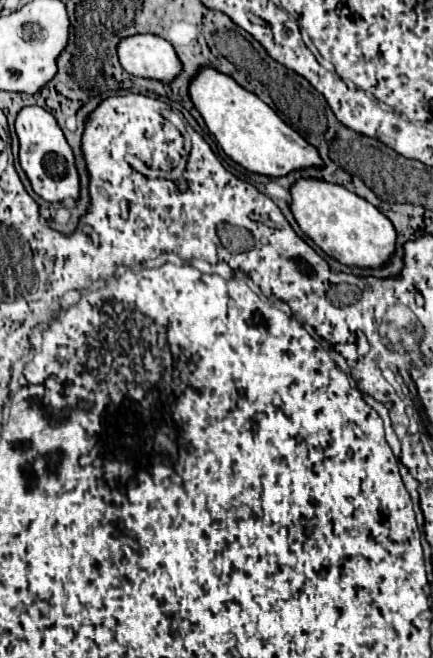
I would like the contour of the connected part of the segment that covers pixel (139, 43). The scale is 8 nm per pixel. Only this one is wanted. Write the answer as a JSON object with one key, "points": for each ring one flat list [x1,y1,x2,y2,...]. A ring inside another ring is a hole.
{"points":[[138,34,122,40,118,58,128,74,164,84,170,84,182,72,182,62,174,46,156,34]]}

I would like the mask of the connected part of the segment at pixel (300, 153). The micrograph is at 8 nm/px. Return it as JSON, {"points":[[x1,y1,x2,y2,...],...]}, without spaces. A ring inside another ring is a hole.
{"points":[[210,68,200,70,190,84,190,98,226,156,248,172,278,178,302,168,324,168,324,160,312,144,292,130,256,94,238,86,230,76]]}

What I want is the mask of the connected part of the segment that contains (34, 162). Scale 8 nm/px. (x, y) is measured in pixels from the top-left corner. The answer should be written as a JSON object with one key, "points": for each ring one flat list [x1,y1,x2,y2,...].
{"points":[[40,106,24,108,16,118,16,134,20,138,20,166,32,182,38,196,48,202,64,202,80,198,80,176,74,152,64,138,56,118]]}

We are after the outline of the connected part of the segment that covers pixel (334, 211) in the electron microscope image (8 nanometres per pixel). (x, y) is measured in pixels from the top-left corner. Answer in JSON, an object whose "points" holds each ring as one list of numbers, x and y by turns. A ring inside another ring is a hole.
{"points":[[298,180,292,190,292,214,300,230,314,240,328,256,336,258,344,266,356,266,362,270,376,270,390,262,396,250,394,224,370,202,354,192,334,186,324,180]]}

